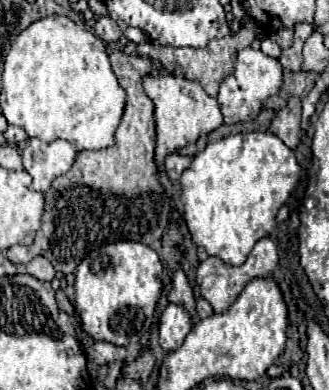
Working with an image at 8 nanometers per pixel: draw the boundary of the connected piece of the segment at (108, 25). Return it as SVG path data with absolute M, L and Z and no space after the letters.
M101 16L101 18L97 20L95 32L97 32L97 36L99 36L101 40L105 40L105 42L117 42L117 40L123 36L123 30L121 30L121 28L115 24L115 20L109 18L109 16Z

